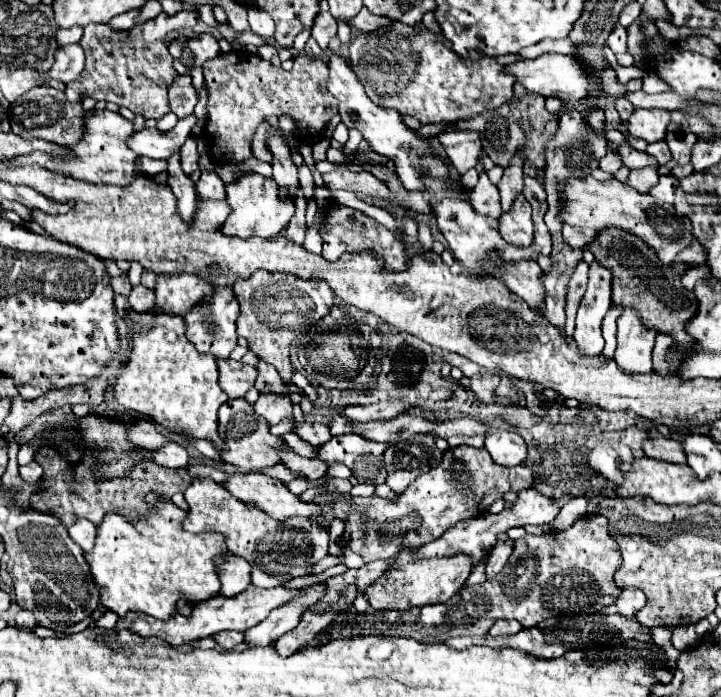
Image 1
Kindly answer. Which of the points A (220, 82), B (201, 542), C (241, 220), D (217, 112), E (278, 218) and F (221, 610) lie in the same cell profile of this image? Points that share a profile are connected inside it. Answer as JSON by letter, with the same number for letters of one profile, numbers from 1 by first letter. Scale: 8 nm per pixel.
{"A":1,"B":2,"C":3,"D":1,"E":3,"F":4}

